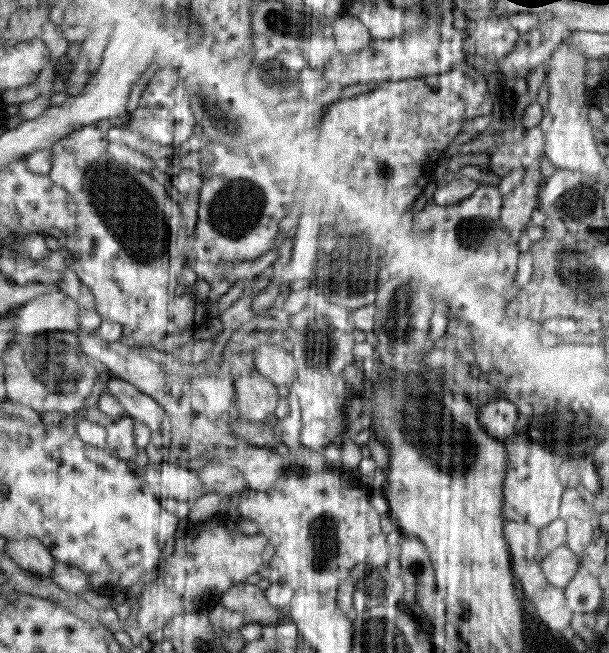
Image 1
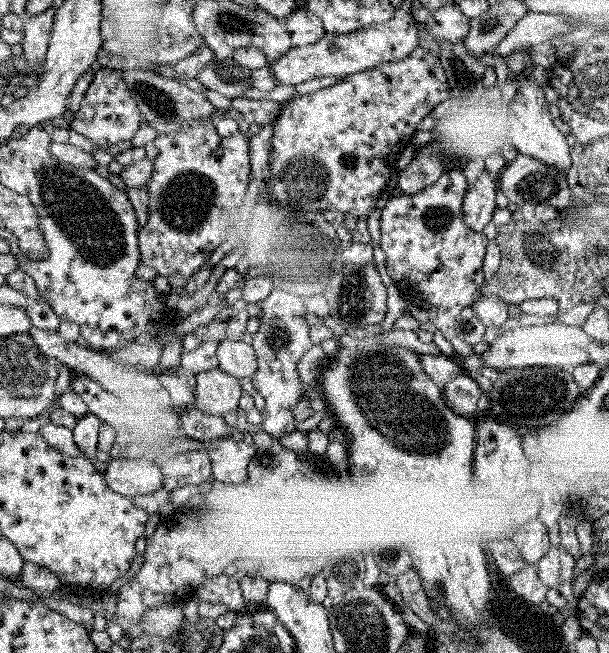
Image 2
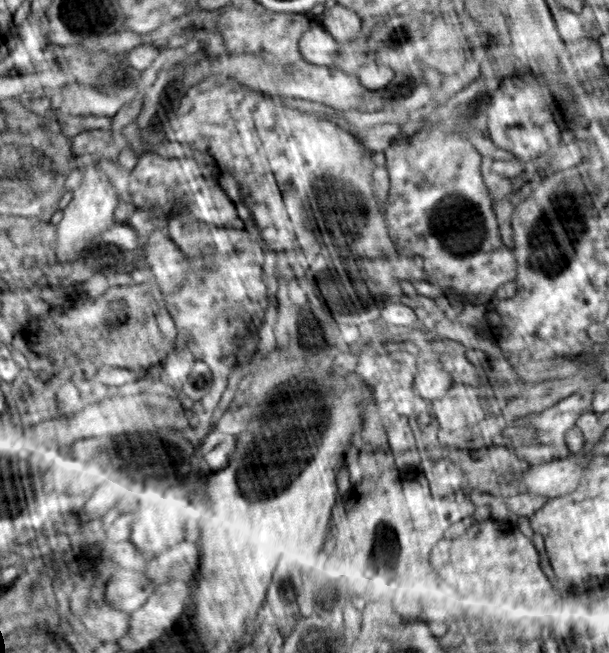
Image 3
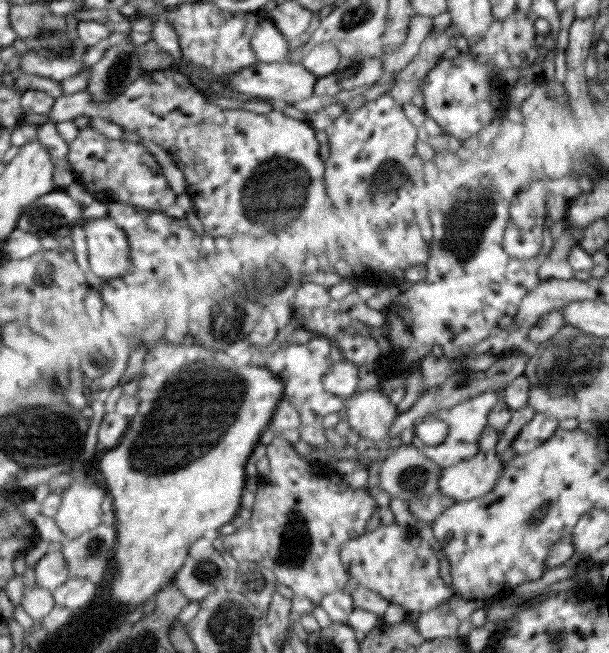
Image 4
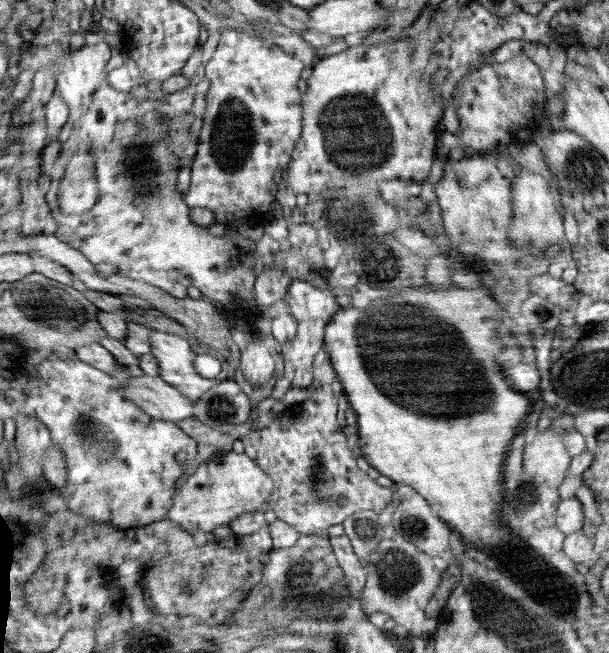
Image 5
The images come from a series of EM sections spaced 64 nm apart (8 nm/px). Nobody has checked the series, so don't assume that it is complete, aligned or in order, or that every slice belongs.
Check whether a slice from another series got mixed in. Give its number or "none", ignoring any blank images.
none

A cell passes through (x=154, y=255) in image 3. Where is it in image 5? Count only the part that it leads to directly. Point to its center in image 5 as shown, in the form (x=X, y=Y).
(x=539, y=222)

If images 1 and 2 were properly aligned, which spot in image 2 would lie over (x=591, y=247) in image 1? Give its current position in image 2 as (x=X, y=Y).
(x=559, y=227)

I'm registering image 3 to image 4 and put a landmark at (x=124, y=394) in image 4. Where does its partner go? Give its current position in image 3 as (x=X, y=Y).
(x=225, y=413)

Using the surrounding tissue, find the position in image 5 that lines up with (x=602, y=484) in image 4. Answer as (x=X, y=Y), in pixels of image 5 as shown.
(x=31, y=397)

